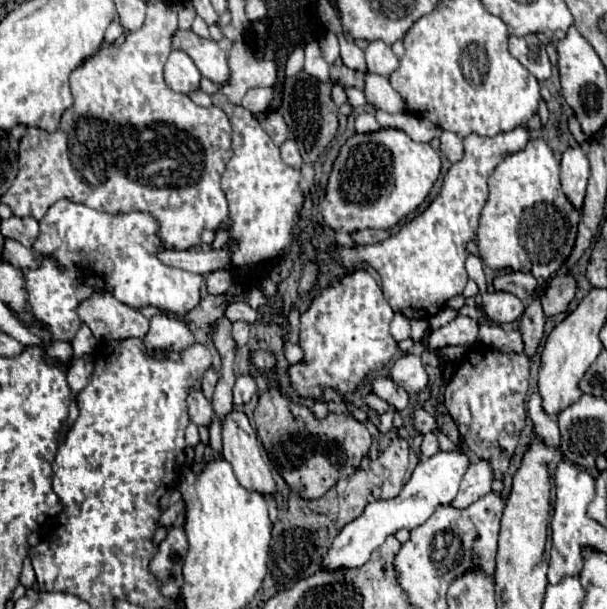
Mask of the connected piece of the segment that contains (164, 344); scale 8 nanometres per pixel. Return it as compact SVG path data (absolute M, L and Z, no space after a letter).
M159 313L151 317L151 327L147 337L143 339L145 349L153 353L155 357L163 359L157 351L159 349L171 349L171 351L183 351L195 341L189 325L177 317L171 317L167 313Z

